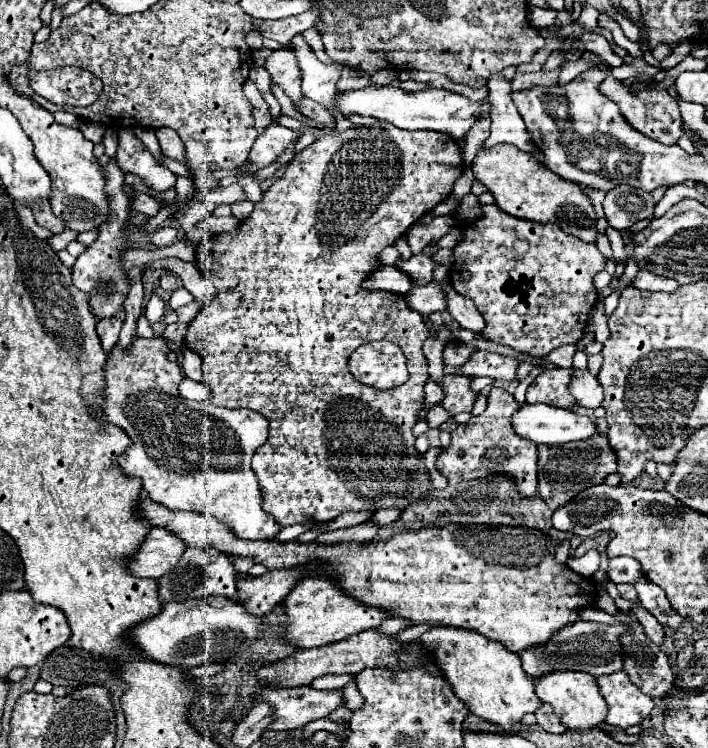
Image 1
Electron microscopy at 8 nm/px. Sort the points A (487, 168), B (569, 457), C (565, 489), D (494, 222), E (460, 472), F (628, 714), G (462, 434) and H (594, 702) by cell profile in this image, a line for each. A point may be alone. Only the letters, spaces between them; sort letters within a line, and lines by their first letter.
A
B C
D
E G
F
H

